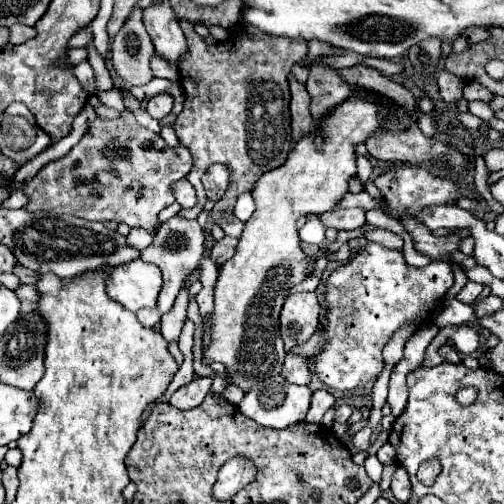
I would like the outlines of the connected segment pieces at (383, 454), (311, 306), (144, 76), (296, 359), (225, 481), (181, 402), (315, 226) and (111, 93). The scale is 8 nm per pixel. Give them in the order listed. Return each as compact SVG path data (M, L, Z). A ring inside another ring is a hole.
M384 444L376 456L382 464L396 464L396 450L390 444Z
M302 292L286 298L280 314L280 336L286 352L304 344L318 330L318 316L320 304L316 292Z
M132 10L130 20L126 20L116 34L110 52L114 72L124 82L130 82L132 86L144 86L154 78L150 70L154 44L144 28L142 10Z
M288 354L284 360L282 376L292 382L292 384L310 384L312 380L312 370L310 370L310 360L308 356L296 356Z
M230 458L226 466L220 468L218 480L214 484L214 496L220 500L232 498L254 478L256 478L256 466L248 458Z
M196 378L188 386L182 386L180 390L176 390L170 398L170 404L178 410L196 408L202 404L204 396L210 392L210 386L212 386L212 378Z
M310 214L306 216L306 222L299 230L299 237L302 242L308 242L308 244L322 244L324 232L326 228L322 226L318 215Z
M111 89L109 91L102 92L102 94L98 94L98 98L102 104L108 107L114 108L120 112L125 110L124 96L122 96L122 93L120 91L118 96L118 92ZM117 98L119 98L119 100L117 100Z

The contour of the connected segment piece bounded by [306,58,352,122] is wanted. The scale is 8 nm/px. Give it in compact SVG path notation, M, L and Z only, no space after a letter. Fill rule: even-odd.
M318 58L310 66L310 74L308 74L308 80L306 80L306 90L312 96L310 112L312 112L312 116L314 116L316 122L330 108L338 106L340 102L344 102L352 94L350 84L340 78L338 70L324 66L322 58Z

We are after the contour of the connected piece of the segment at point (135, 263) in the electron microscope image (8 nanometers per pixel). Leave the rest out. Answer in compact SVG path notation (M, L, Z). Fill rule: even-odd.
M140 258L114 266L108 272L106 292L130 312L140 308L154 308L162 288L162 274L158 266L142 262Z

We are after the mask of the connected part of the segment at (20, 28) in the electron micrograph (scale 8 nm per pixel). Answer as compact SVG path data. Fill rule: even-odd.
M24 24L10 26L10 44L24 44L26 40L30 40L34 36L36 36L36 30L30 26L24 26Z

